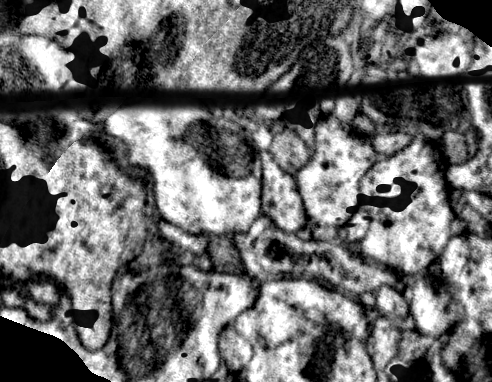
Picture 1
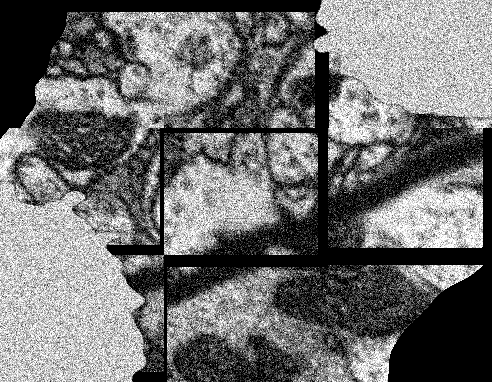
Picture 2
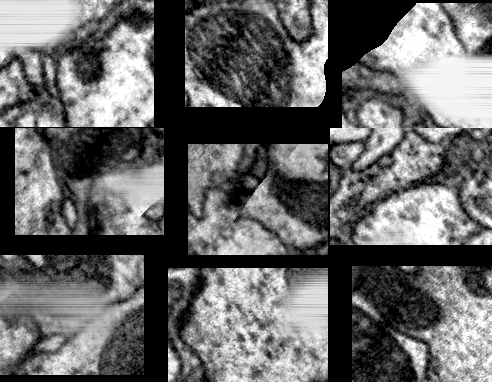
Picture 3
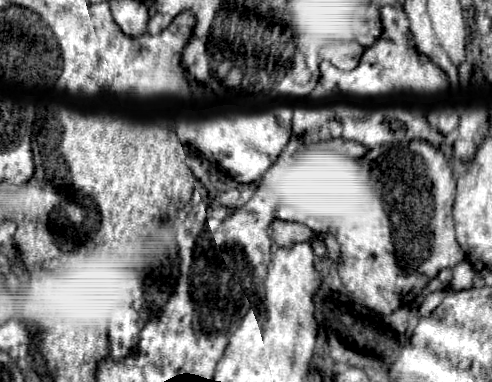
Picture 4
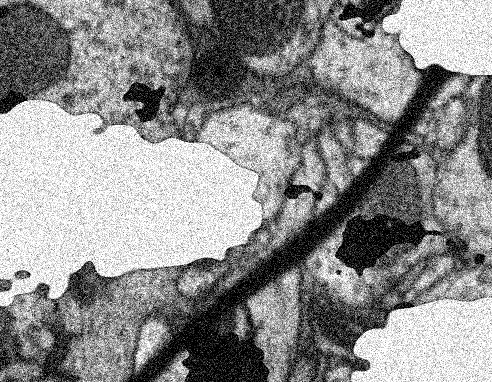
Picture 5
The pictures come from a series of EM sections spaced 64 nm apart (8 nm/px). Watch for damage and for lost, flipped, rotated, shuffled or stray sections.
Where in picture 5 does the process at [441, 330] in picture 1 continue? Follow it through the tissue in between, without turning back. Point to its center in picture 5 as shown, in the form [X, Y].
[450, 130]

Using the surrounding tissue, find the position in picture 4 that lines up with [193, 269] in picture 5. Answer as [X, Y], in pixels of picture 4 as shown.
[168, 202]

